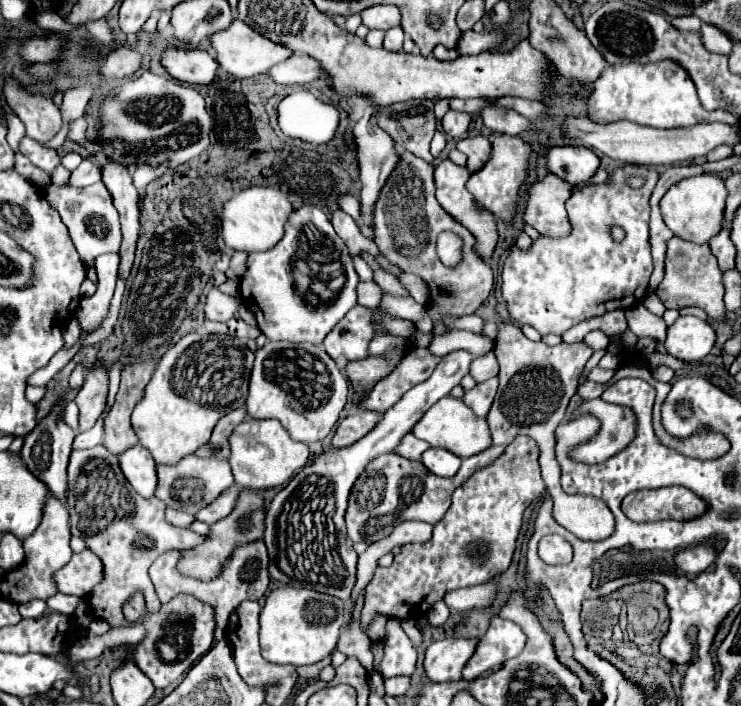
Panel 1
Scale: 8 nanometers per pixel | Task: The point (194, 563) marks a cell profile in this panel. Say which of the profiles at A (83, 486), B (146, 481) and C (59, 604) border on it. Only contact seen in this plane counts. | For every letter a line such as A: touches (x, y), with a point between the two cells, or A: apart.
A: touches (197, 545)
B: apart
C: apart

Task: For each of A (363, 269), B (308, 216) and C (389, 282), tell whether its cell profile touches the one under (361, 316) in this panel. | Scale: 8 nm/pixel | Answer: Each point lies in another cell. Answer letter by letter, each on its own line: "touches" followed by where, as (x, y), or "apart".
A: apart
B: touches (337, 323)
C: apart

